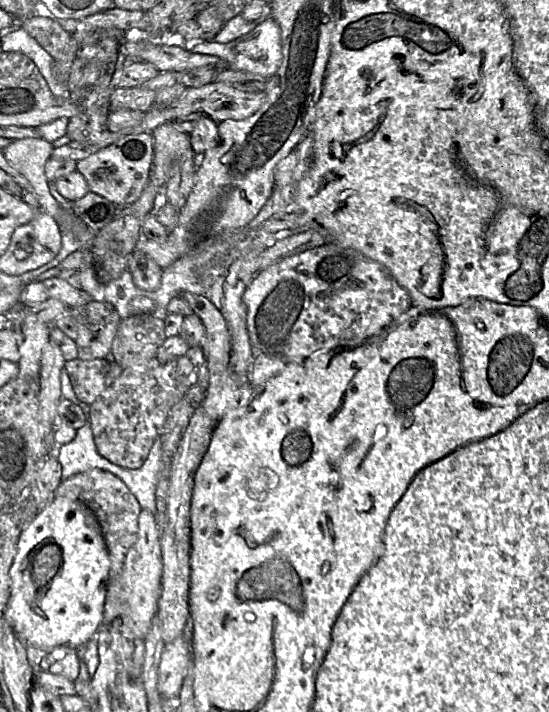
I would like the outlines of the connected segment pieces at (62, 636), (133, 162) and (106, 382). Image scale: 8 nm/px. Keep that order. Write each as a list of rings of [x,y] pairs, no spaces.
[[[56,497],[22,532],[9,571],[11,592],[5,619],[25,647],[49,652],[57,647],[84,646],[101,627],[110,572],[109,553],[94,513],[82,502]]]
[[[152,133],[131,134],[78,161],[76,170],[85,177],[90,192],[94,192],[117,205],[130,205],[140,197],[149,182],[152,157]]]
[[[106,358],[65,361],[63,368],[68,373],[76,397],[91,405],[97,397],[121,375],[123,369],[115,360]]]

